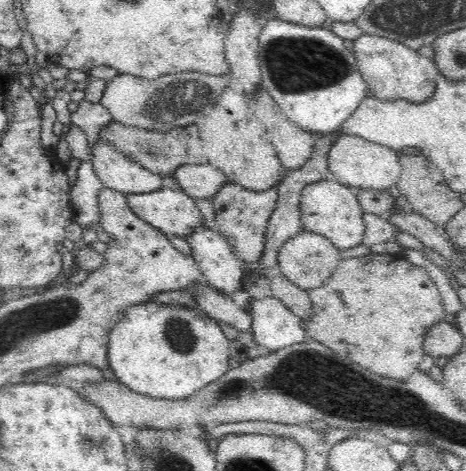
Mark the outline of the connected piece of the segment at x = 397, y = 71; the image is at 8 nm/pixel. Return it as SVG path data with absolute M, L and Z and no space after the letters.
M362 34L353 43L357 68L367 83L368 95L384 101L404 99L416 103L422 103L428 97L432 97L436 89L437 75L437 67L433 60L407 45L385 37Z

